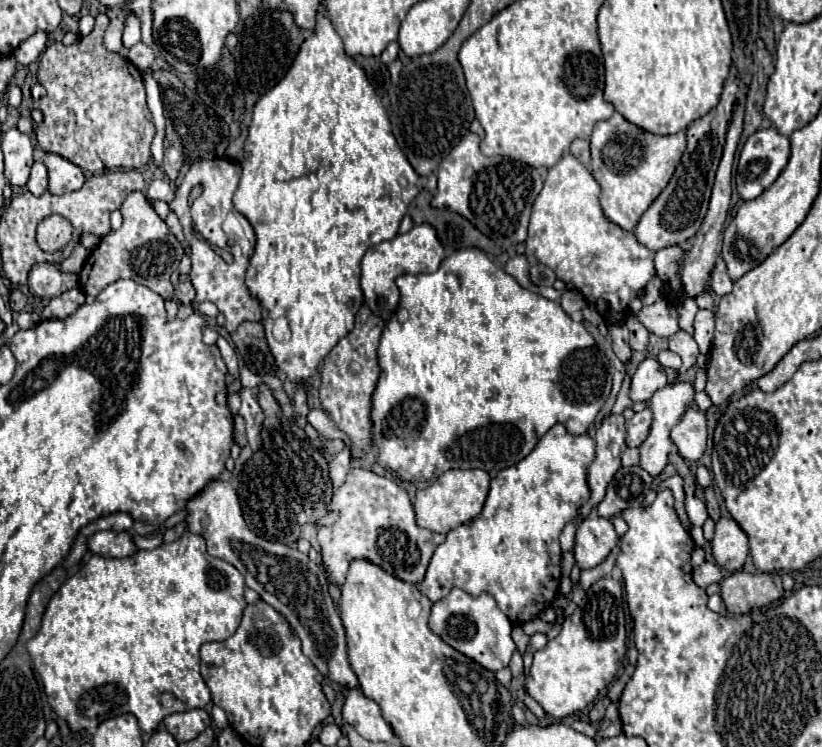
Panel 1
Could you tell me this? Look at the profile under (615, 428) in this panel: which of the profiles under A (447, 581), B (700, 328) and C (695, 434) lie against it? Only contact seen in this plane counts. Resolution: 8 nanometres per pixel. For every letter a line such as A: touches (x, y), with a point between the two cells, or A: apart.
A: touches (586, 474)
B: apart
C: apart

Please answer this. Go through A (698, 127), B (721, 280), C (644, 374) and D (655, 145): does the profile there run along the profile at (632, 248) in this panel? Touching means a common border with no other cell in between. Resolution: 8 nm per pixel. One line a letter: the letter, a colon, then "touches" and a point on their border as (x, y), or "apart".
A: touches (641, 243)
B: apart
C: apart
D: touches (601, 206)

